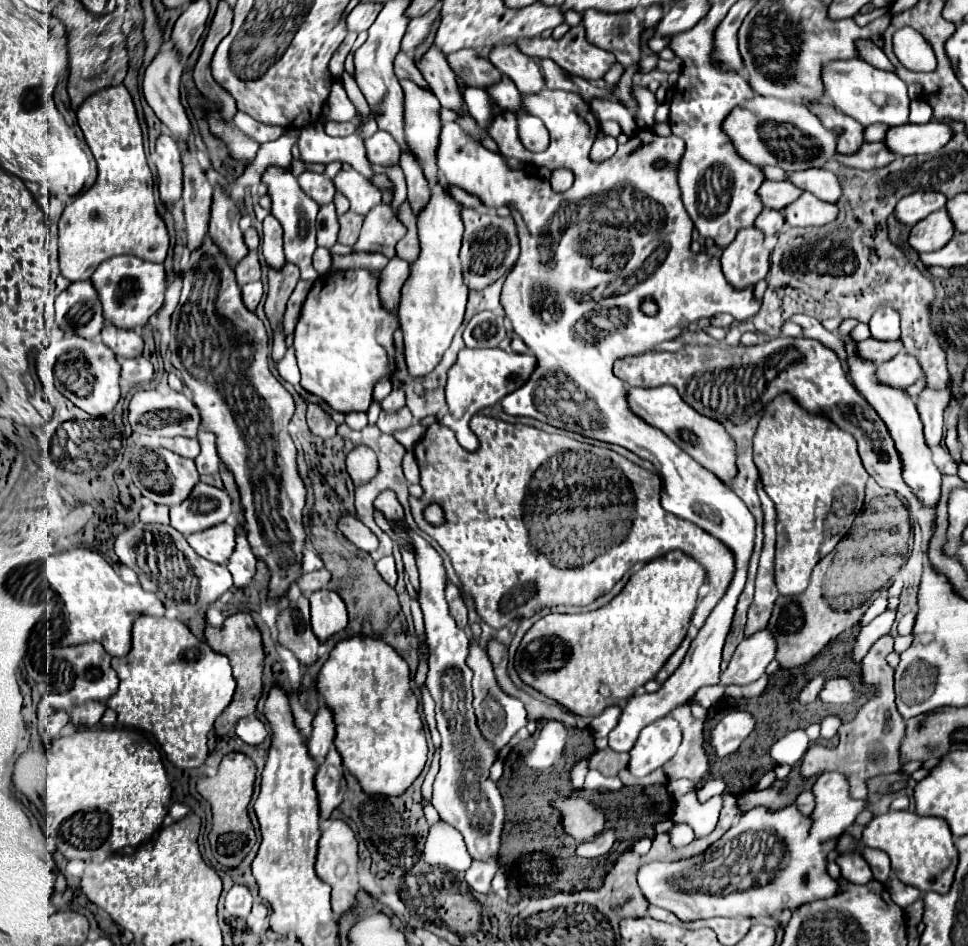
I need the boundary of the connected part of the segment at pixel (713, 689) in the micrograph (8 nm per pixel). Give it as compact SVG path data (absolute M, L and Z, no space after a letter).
M717 684L717 686L703 686L687 700L687 706L691 706L691 702L695 702L699 706L713 706L719 698L723 698L723 694L725 694L725 688L721 684Z

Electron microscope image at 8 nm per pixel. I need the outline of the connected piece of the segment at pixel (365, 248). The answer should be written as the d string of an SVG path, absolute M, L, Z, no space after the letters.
M379 204L369 210L353 252L381 252L389 259L395 258L395 246L405 232L407 228L395 218L391 206Z

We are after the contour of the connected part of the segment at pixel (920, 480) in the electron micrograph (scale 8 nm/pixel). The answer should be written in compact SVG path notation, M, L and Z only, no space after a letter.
M843 336L845 342L845 352L847 352L847 368L849 368L849 376L855 384L855 388L867 398L867 402L875 408L875 412L883 418L883 422L887 424L891 436L895 438L895 448L899 450L899 456L903 458L903 480L907 482L907 486L913 488L913 492L919 496L921 500L921 508L917 512L921 530L923 530L923 542L927 544L931 540L933 534L933 520L935 520L935 502L939 498L939 490L941 490L941 472L937 470L937 466L931 460L931 450L925 444L923 438L923 424L919 420L915 402L909 398L909 394L905 390L887 386L883 382L879 382L875 378L875 370L877 364L871 360L865 360L857 354L857 344L851 340L851 336Z

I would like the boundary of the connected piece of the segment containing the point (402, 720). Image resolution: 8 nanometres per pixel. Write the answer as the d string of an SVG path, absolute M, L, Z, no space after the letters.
M355 636L339 642L329 660L319 672L317 690L323 694L325 704L335 714L335 746L343 758L345 768L359 780L367 796L401 796L415 782L427 762L427 738L423 732L421 714L417 714L417 698L409 686L407 662L385 642Z

